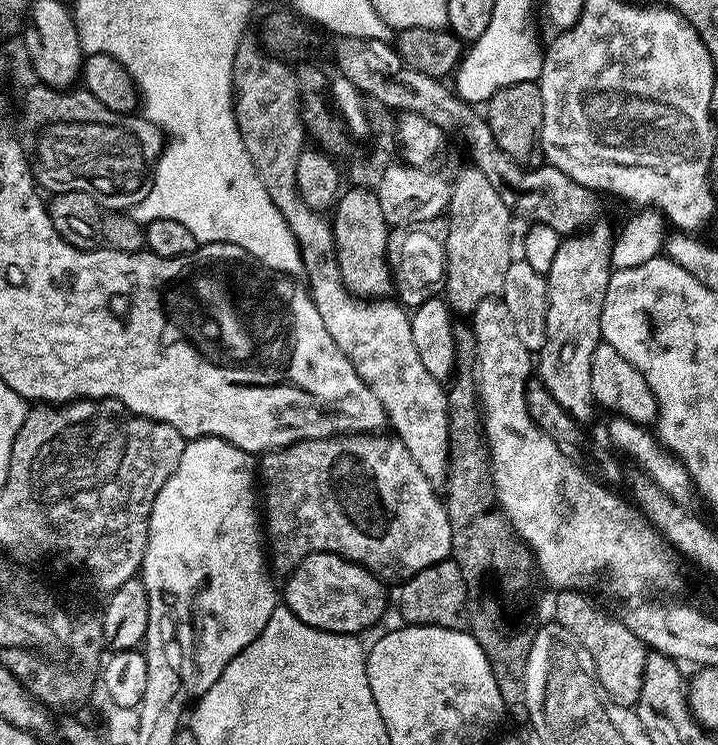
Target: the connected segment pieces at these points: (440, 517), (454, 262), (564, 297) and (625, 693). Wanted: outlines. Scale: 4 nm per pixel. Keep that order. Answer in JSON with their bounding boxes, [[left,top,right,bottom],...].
[[258,434,452,582],[442,166,514,314],[538,222,614,422],[554,589,648,709]]

